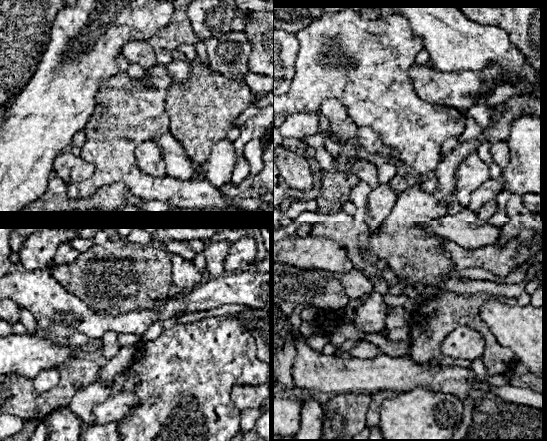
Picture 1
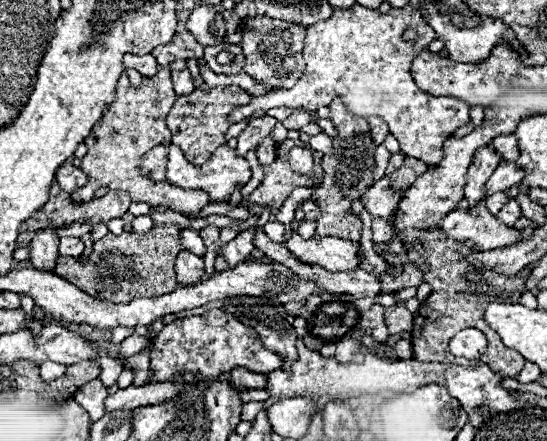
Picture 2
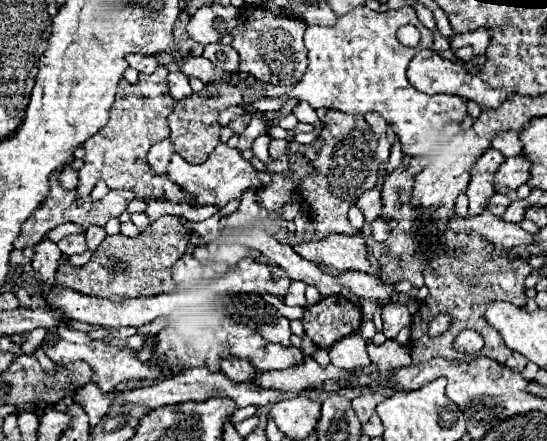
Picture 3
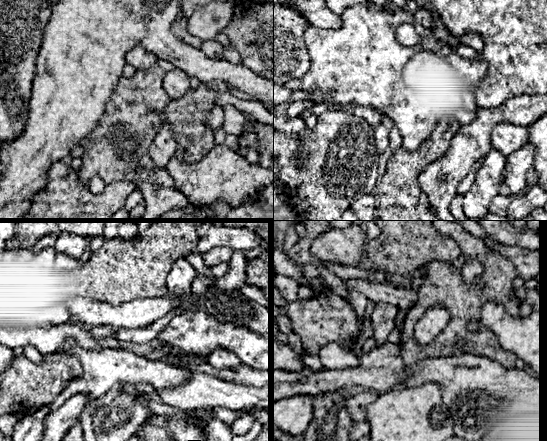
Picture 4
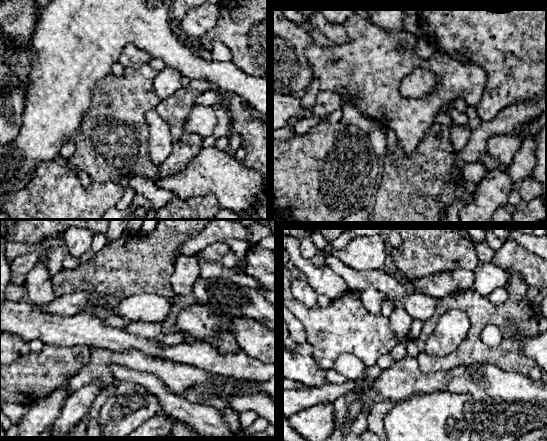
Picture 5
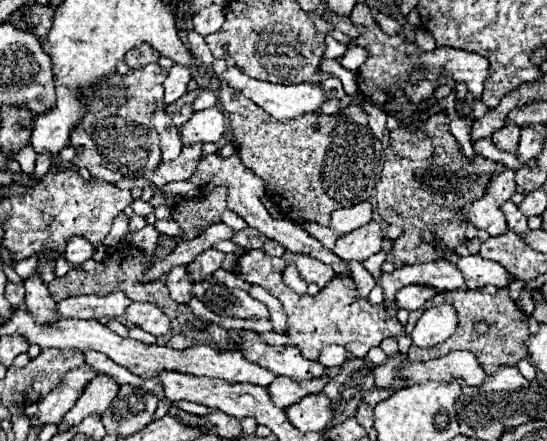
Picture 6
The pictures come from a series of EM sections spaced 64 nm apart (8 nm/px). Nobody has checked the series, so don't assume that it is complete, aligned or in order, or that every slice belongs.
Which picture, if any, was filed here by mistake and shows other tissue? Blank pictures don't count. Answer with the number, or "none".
none

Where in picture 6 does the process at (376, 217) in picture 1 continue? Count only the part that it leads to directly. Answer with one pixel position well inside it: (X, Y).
(343, 221)

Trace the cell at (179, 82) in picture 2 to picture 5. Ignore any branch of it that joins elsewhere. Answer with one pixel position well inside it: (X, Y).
(169, 81)

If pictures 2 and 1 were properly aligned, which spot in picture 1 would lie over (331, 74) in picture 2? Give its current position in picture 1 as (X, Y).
(323, 81)

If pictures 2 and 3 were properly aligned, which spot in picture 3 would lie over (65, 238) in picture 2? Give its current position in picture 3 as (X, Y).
(65, 238)

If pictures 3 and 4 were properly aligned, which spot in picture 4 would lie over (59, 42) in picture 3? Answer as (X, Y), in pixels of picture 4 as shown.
(58, 39)

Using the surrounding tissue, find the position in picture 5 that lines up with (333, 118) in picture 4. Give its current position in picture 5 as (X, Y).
(331, 130)

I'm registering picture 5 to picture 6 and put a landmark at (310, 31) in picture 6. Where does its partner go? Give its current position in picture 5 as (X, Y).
(307, 42)

